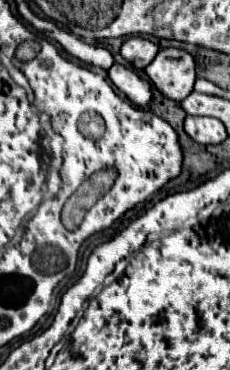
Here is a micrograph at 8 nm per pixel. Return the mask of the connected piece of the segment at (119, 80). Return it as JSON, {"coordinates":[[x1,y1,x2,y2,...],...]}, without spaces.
{"coordinates":[[113,65,109,69,109,77,111,81,127,95,127,99,137,105,137,107,145,107,153,101,153,91,151,91,151,83,141,79,133,69,125,67,125,65]]}

